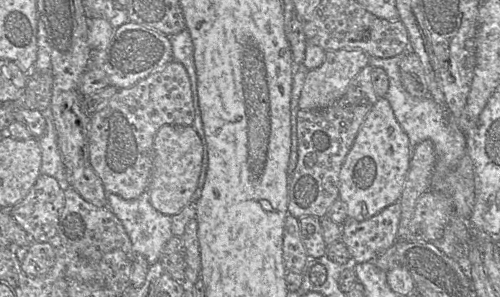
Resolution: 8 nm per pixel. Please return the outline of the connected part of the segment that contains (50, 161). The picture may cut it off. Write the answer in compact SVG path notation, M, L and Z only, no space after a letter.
M49 108L41 111L46 119L44 134L36 139L41 149L41 173L52 176L63 187L71 187L65 179L65 167L58 148L57 134Z

